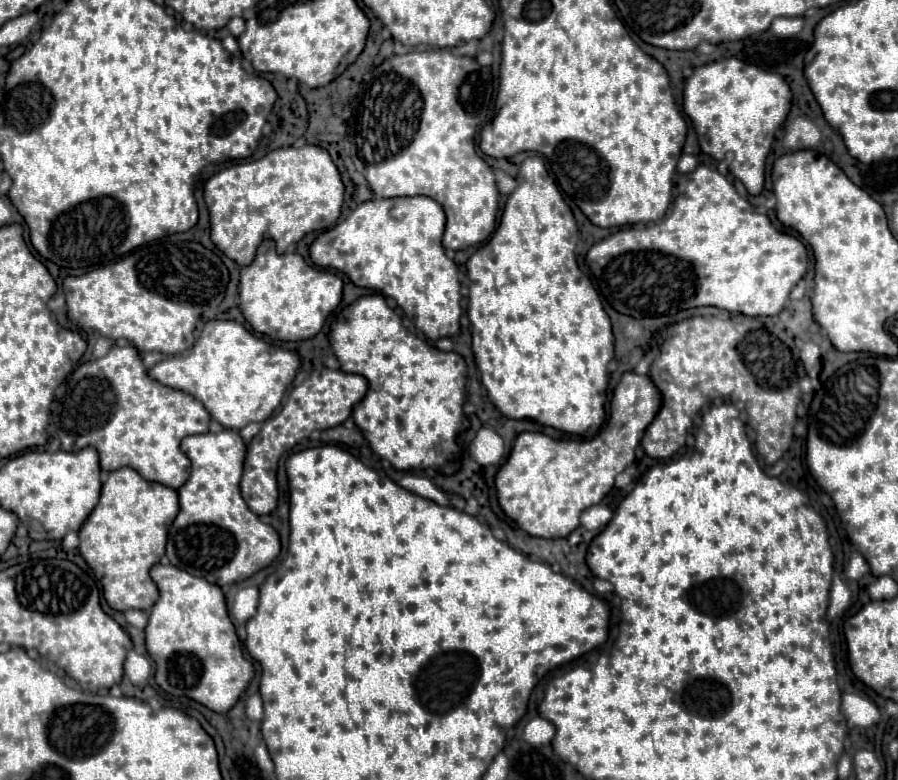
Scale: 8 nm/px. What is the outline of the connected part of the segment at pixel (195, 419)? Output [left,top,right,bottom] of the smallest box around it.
[49,345,209,489]

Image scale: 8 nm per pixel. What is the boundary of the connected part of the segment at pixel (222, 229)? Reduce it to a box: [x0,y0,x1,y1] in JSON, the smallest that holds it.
[203,145,345,267]

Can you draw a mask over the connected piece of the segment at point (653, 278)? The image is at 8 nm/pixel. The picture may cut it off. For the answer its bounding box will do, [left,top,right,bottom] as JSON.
[585,165,807,319]

